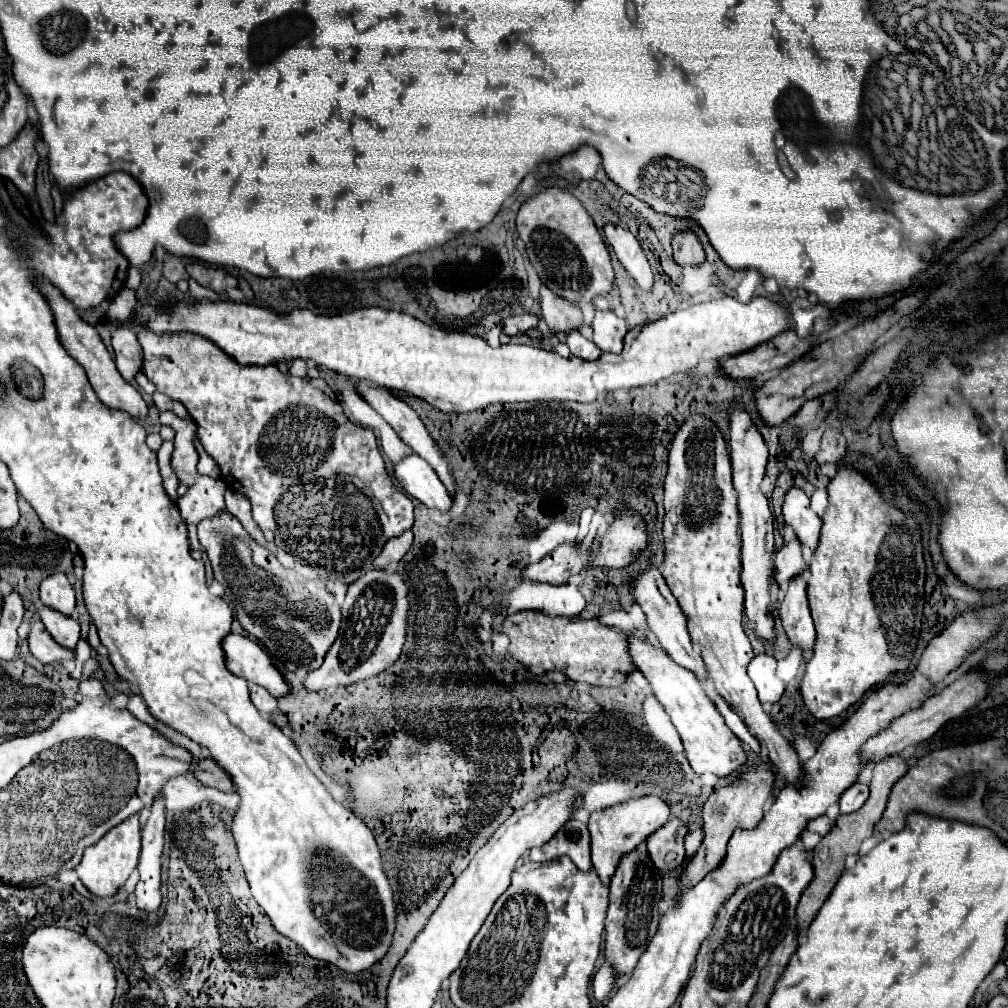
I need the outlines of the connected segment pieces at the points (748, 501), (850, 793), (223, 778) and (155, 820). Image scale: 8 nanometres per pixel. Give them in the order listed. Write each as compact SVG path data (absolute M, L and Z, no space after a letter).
M735 406L729 412L729 448L731 448L731 468L733 468L733 486L739 496L739 514L741 514L741 534L743 534L743 570L741 570L741 584L745 588L745 616L755 626L755 632L765 642L775 640L775 620L773 610L779 604L777 592L779 584L775 582L775 568L773 568L773 514L769 510L769 500L761 492L761 480L765 476L767 464L767 446L763 436L747 410L743 406Z
M855 782L851 788L847 788L847 792L843 792L839 806L841 806L841 814L851 814L855 810L859 810L865 800L869 796L869 786L863 782Z
M205 758L199 760L197 768L195 768L195 776L197 780L201 780L205 786L217 788L221 792L235 792L235 784L231 780L231 776L213 760L213 758Z
M155 800L151 816L143 828L143 848L139 858L139 882L135 888L137 908L155 914L161 908L161 866L165 844L165 808L163 800Z

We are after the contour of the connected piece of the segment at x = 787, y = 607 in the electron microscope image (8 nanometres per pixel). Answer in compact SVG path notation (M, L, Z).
M801 574L789 580L789 588L785 600L779 608L783 628L791 644L801 646L805 652L815 644L815 624L809 612L809 598L807 598L807 582Z

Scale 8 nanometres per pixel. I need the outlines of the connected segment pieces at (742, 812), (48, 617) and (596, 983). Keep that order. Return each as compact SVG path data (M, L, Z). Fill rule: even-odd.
M759 762L759 764L749 766L749 770L739 776L739 780L731 782L729 786L717 788L715 794L709 796L709 800L703 806L705 838L703 838L703 844L697 850L695 858L691 858L691 862L683 870L683 876L681 876L683 888L697 884L707 872L711 872L711 868L719 866L719 860L723 860L727 842L729 842L731 834L735 832L735 828L753 828L753 824L757 824L763 818L763 806L771 796L773 784L775 784L775 772L771 770L771 764Z
M41 608L39 616L41 616L41 622L45 624L47 632L51 634L51 638L59 646L63 646L67 650L73 650L77 646L77 642L79 642L79 622L75 618L57 614L55 610L49 610L49 608Z
M603 964L593 978L593 996L599 1002L607 1002L609 996L613 994L613 990L615 990L615 980L611 980L611 968L607 968L607 964Z

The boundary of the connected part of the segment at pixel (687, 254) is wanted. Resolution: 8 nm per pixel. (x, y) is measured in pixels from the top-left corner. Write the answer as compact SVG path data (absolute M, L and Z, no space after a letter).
M683 230L673 236L673 258L677 264L701 264L705 260L703 246L693 230Z

